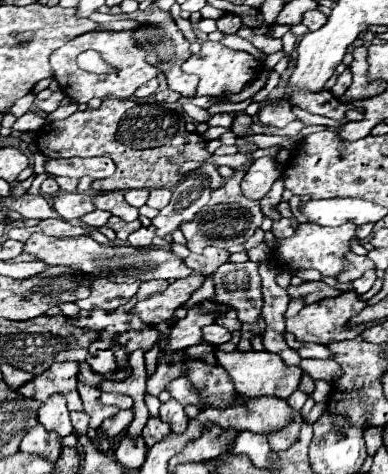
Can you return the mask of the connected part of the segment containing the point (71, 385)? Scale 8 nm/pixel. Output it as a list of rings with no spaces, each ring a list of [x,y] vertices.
[[[53,362],[47,372],[41,376],[35,376],[27,384],[23,384],[17,392],[25,398],[35,400],[47,400],[51,394],[61,394],[67,400],[69,410],[83,410],[83,404],[79,400],[77,392],[77,362]]]

